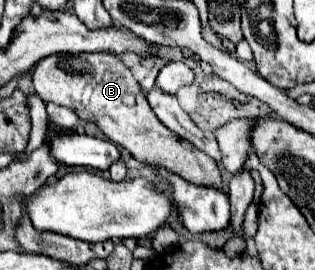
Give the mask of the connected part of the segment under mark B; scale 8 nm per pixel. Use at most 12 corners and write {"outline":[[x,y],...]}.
{"outline":[[51,54],[35,92],[135,160],[223,188],[217,164],[155,120],[119,56]]}

